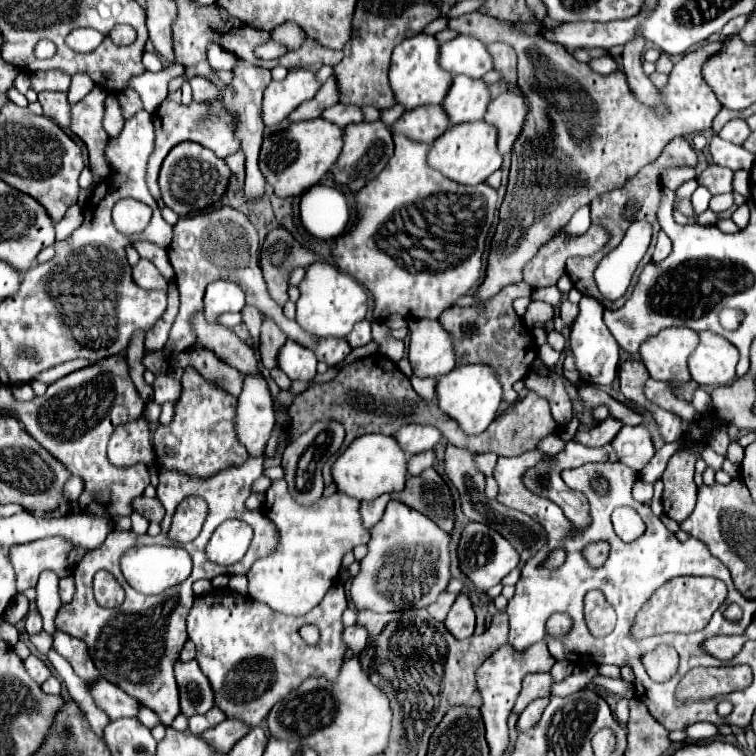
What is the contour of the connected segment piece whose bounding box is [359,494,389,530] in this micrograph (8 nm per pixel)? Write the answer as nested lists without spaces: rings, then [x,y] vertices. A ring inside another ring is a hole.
[[[383,494],[383,496],[379,496],[379,498],[371,500],[371,502],[361,502],[359,512],[361,512],[363,526],[365,526],[367,530],[371,530],[371,528],[381,520],[387,502],[389,502],[389,494]]]

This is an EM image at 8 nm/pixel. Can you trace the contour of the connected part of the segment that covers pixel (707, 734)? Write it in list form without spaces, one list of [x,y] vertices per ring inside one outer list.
[[[699,722],[699,724],[693,724],[689,728],[685,728],[685,732],[689,734],[691,740],[711,740],[715,736],[719,736],[719,730],[715,724],[709,724],[709,722]]]

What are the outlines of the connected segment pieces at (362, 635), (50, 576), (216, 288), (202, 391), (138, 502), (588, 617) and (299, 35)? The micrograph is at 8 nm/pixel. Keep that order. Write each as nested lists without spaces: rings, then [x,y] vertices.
[[[349,626],[343,630],[341,640],[349,652],[359,654],[367,646],[367,630],[359,628],[359,626]]]
[[[45,570],[37,582],[37,608],[39,608],[39,614],[43,618],[43,630],[51,636],[55,630],[53,620],[55,620],[55,614],[61,606],[57,580],[59,578],[57,578],[57,574],[53,574],[53,570]]]
[[[217,280],[211,282],[205,290],[205,318],[213,324],[217,322],[219,314],[241,312],[243,306],[245,306],[245,292],[233,282]]]
[[[191,367],[184,370],[181,384],[183,396],[175,406],[173,422],[169,426],[157,426],[153,434],[155,466],[159,470],[175,470],[185,476],[209,478],[225,468],[245,464],[249,454],[237,440],[233,428],[237,398],[203,380],[203,376]]]
[[[139,496],[131,502],[133,506],[133,512],[139,512],[141,516],[145,516],[149,522],[157,522],[161,524],[163,516],[165,516],[165,508],[161,506],[161,502],[157,498],[145,498],[145,496]]]
[[[593,590],[585,596],[585,622],[593,636],[601,638],[613,632],[615,628],[615,610],[599,590]]]
[[[285,22],[271,32],[271,38],[277,44],[283,44],[287,50],[297,50],[307,40],[307,34],[295,22]]]

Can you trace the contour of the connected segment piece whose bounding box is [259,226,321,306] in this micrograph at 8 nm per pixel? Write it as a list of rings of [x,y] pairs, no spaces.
[[[275,228],[267,234],[261,248],[261,270],[267,282],[267,290],[271,298],[283,306],[287,298],[287,278],[297,268],[307,268],[309,264],[321,260],[315,252],[301,248],[301,244],[283,228]]]

